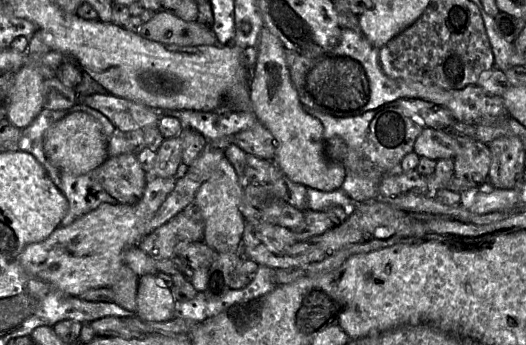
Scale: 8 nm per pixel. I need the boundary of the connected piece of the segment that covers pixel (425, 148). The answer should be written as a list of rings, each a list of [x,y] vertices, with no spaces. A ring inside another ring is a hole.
[[[423,127],[416,138],[414,152],[420,157],[435,161],[443,158],[455,158],[462,145],[444,129]]]

